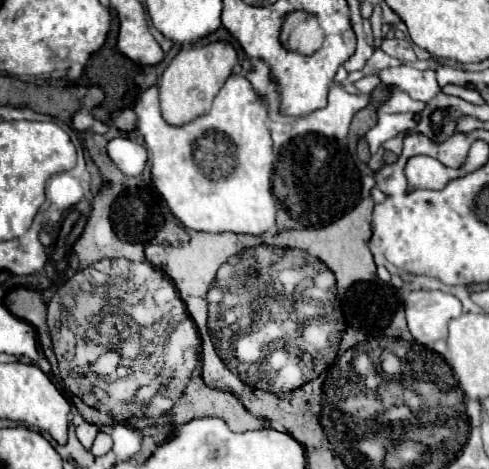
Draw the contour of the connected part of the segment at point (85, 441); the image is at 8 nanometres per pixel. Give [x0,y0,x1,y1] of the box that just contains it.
[77,422,99,448]

